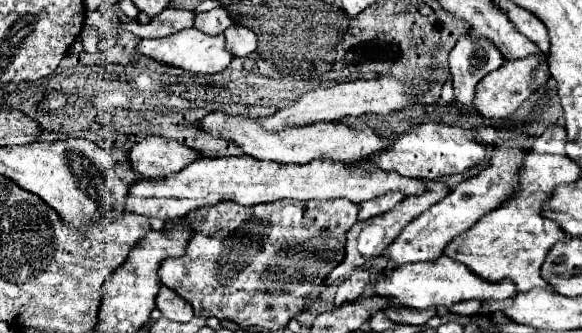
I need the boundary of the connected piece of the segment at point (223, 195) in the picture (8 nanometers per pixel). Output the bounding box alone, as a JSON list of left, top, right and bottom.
[125,156,425,222]

